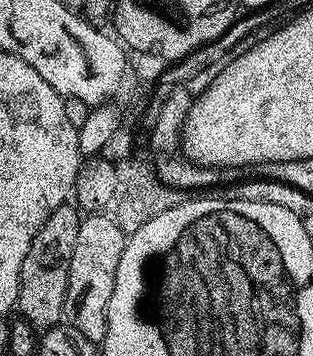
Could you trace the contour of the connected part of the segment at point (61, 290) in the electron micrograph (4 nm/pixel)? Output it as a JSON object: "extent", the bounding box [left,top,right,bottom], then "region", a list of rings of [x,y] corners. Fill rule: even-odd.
{"extent":[16,204,81,331],"region":[[[75,204],[60,205],[50,214],[38,235],[34,237],[34,243],[30,245],[30,251],[26,255],[26,263],[22,263],[16,305],[21,315],[37,331],[61,324],[65,316],[64,300],[68,290],[70,259],[74,259],[74,243],[78,243],[78,227],[81,220],[81,210]]]}

